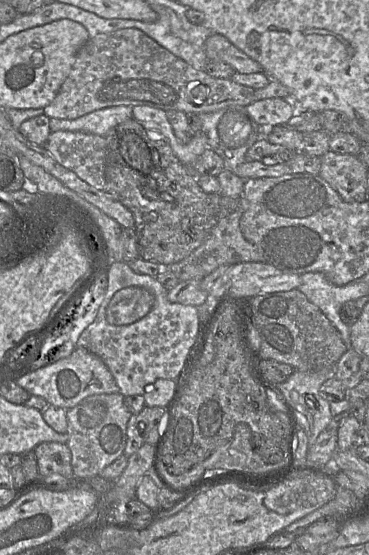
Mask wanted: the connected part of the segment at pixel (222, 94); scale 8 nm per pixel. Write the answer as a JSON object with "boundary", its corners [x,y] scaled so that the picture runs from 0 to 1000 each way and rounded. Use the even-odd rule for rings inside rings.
{"boundary":[[[341,50],[241,68],[211,92],[195,126],[154,171],[119,193],[119,205],[133,213],[206,214],[257,198],[306,191],[407,191],[444,200],[480,198],[504,205],[547,205],[626,191],[667,193],[694,182],[734,177],[786,178],[786,164],[751,144],[732,144],[732,150],[710,160],[688,160],[626,142],[580,141],[556,128],[523,123],[385,56]]]}

